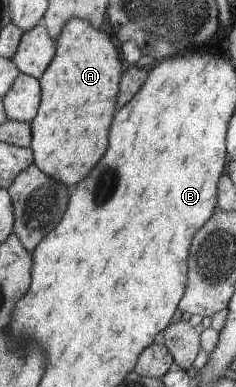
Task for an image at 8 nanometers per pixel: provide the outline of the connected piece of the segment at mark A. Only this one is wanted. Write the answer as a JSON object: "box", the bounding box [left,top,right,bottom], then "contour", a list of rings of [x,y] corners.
{"box":[31,17,122,188],"contour":[[[74,17],[56,38],[56,55],[39,79],[41,107],[31,121],[33,163],[44,173],[72,188],[80,183],[108,149],[108,127],[116,113],[122,61],[106,30]]]}

